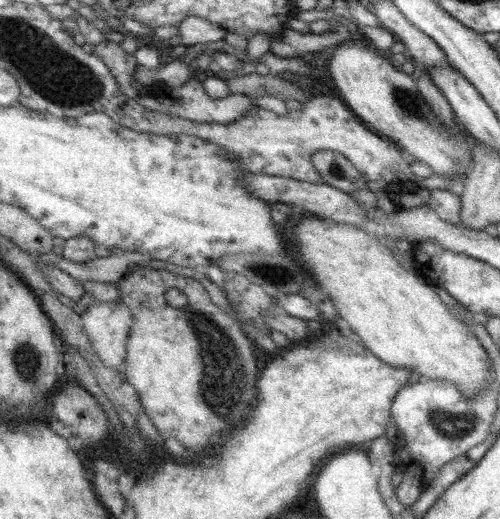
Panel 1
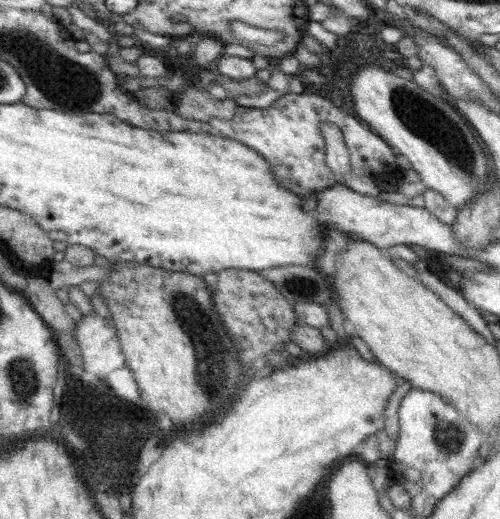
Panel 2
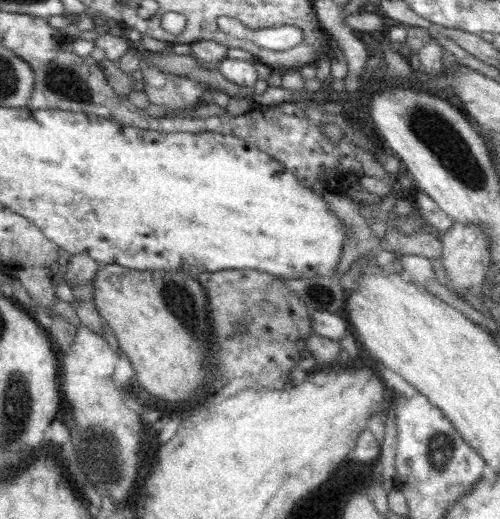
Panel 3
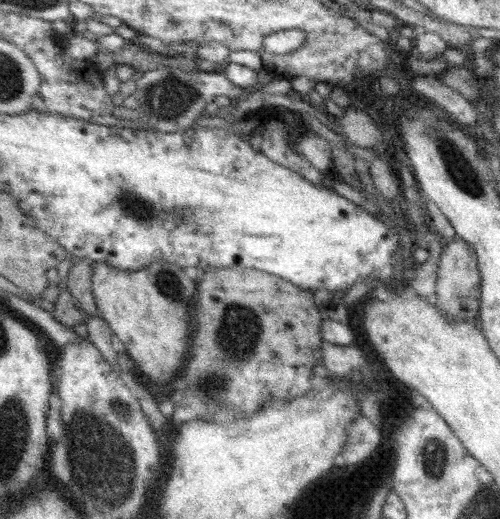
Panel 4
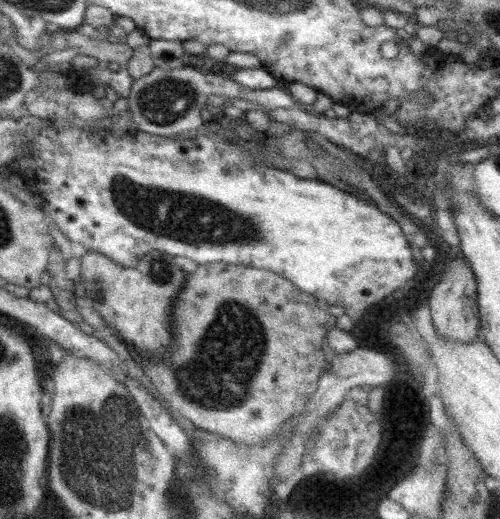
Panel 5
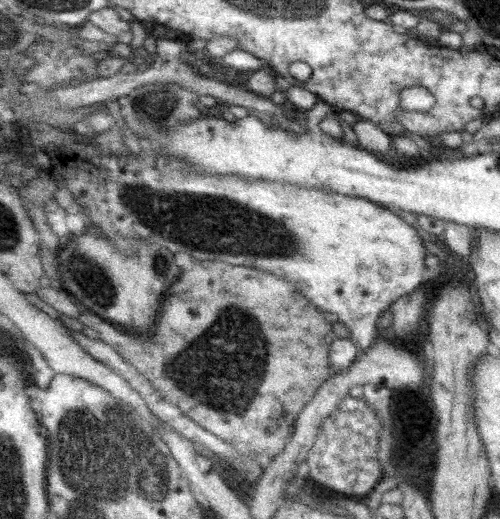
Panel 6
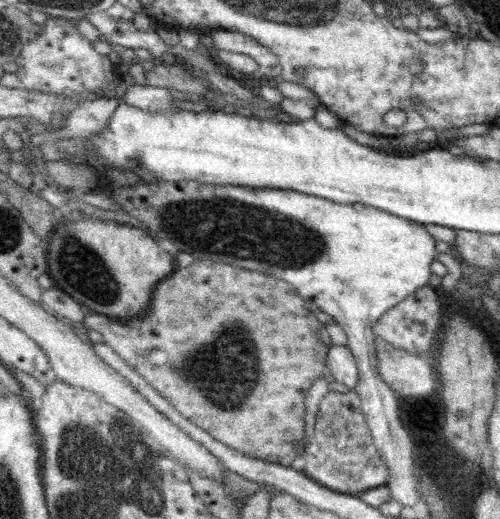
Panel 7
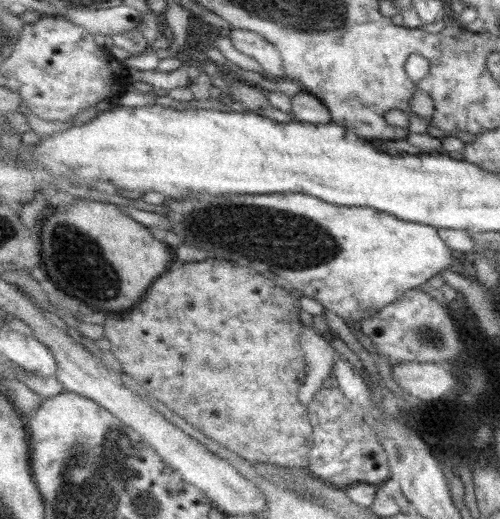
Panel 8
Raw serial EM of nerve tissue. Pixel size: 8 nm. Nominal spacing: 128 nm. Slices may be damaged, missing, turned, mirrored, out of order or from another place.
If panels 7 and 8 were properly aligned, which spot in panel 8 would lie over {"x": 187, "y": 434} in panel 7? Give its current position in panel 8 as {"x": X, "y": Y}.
{"x": 187, "y": 434}

